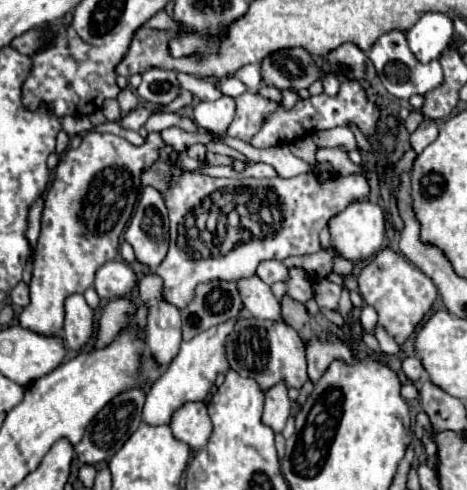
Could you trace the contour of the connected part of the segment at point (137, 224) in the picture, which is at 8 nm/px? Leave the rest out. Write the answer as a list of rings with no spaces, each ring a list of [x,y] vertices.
[[[144,187],[124,239],[134,247],[136,259],[150,269],[164,261],[168,251],[168,211],[158,189]]]

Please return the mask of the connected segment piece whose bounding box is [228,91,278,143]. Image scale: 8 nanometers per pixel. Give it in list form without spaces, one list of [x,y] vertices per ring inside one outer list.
[[[244,91],[236,97],[236,117],[228,129],[228,135],[250,143],[250,139],[262,129],[266,115],[272,115],[276,109],[276,101],[266,99],[254,91]]]

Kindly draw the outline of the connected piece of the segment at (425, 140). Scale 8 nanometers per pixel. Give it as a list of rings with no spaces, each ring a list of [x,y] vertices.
[[[424,119],[424,123],[420,123],[420,127],[410,135],[412,149],[416,153],[422,153],[424,147],[430,145],[436,137],[438,137],[438,125],[432,119]]]

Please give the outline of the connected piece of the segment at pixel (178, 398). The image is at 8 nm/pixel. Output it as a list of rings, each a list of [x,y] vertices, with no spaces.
[[[230,319],[230,323],[210,327],[202,333],[198,333],[196,337],[192,337],[190,341],[182,341],[178,355],[172,359],[168,369],[148,391],[148,399],[146,399],[144,415],[142,415],[142,419],[146,423],[150,423],[150,425],[170,423],[172,413],[180,405],[184,405],[188,401],[204,401],[208,397],[218,373],[224,373],[230,369],[230,365],[226,363],[226,339],[228,339],[230,331],[234,329],[234,323],[238,323],[238,319]]]

